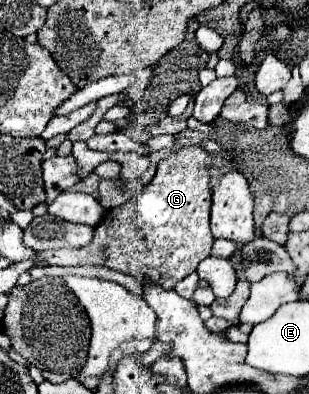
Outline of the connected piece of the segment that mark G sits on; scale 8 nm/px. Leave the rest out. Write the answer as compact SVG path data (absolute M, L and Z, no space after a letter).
M185 146L171 152L167 158L159 160L157 172L153 180L143 186L143 190L131 198L129 202L121 204L119 208L109 210L103 220L95 226L95 236L85 248L67 248L67 250L49 250L39 252L41 260L47 260L49 266L85 266L85 264L99 264L111 270L119 270L131 274L135 278L149 278L163 288L175 288L179 280L195 272L197 264L209 256L213 236L209 232L209 208L211 208L211 172L213 170L229 170L231 164L221 156L207 152L199 146Z

